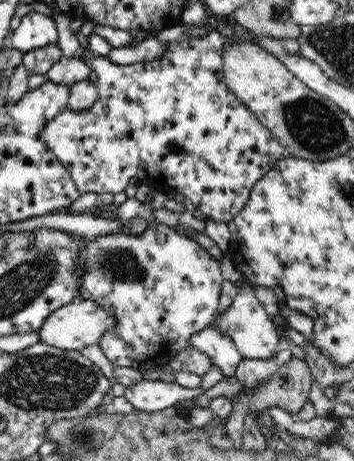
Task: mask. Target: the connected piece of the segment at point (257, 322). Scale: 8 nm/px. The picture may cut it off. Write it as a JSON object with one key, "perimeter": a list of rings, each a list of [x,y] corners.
{"perimeter":[[[250,282],[238,289],[232,304],[225,312],[213,316],[211,325],[215,325],[221,333],[233,339],[233,343],[243,358],[269,360],[281,349],[279,348],[280,328],[271,321],[271,317],[256,297],[254,284]]]}

